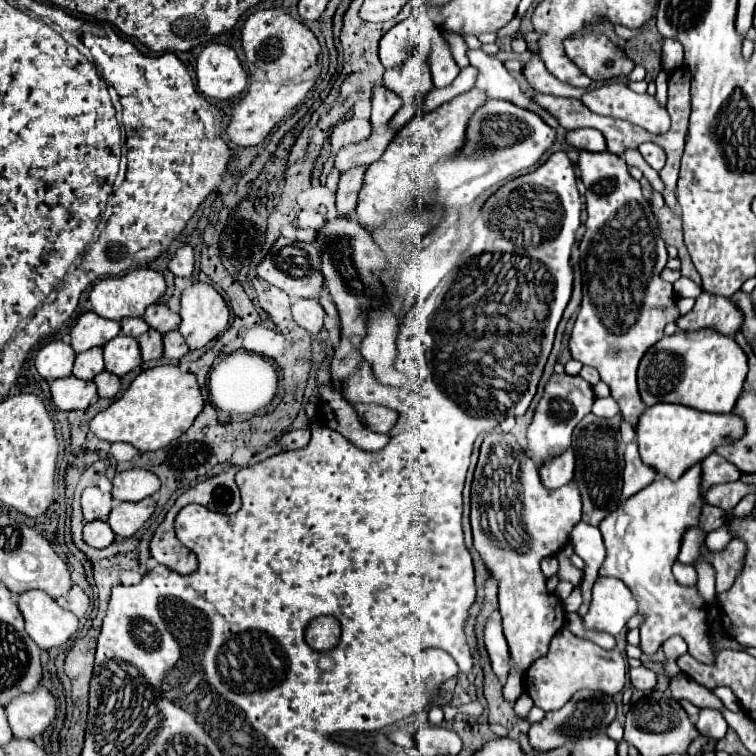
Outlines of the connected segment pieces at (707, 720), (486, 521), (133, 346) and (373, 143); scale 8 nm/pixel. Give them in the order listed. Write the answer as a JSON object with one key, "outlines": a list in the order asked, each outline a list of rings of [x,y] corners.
{"outlines":[[[[704,707],[704,709],[700,709],[700,717],[698,717],[698,723],[696,723],[696,729],[702,735],[714,737],[714,739],[722,739],[726,735],[726,731],[728,731],[728,723],[726,723],[724,715],[718,709]]],[[[488,433],[480,447],[480,459],[474,471],[472,481],[472,533],[474,533],[474,547],[482,555],[484,565],[498,581],[498,601],[500,601],[500,615],[504,625],[504,637],[510,647],[510,673],[526,671],[536,659],[548,653],[550,639],[562,629],[564,625],[564,607],[562,601],[546,591],[546,577],[540,571],[540,561],[546,555],[556,555],[568,541],[572,527],[580,521],[582,501],[574,481],[568,485],[548,491],[540,477],[538,469],[520,449],[512,435],[504,433]]],[[[122,333],[114,339],[110,339],[104,345],[104,363],[106,363],[106,371],[110,371],[118,377],[130,373],[132,369],[136,369],[142,363],[138,341],[134,337],[126,337]]],[[[384,127],[380,131],[374,131],[368,141],[358,143],[358,145],[350,145],[350,147],[338,151],[334,167],[340,173],[344,173],[344,171],[348,171],[352,167],[372,165],[374,161],[378,161],[382,157],[382,153],[388,147],[388,143],[392,141],[392,137],[394,137],[394,133],[388,127]]]]}

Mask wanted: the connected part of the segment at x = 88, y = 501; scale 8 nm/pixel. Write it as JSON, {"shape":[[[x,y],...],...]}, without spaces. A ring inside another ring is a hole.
{"shape":[[[88,487],[82,493],[82,513],[86,521],[96,521],[96,519],[108,519],[112,511],[112,495],[102,493],[98,487]]]}

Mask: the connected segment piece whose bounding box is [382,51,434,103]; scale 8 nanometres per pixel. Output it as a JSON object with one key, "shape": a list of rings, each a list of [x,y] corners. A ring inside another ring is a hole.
{"shape":[[[416,51],[406,63],[396,69],[388,69],[382,79],[388,91],[396,91],[404,103],[412,101],[418,95],[428,95],[432,91],[432,77],[428,67],[428,53]]]}

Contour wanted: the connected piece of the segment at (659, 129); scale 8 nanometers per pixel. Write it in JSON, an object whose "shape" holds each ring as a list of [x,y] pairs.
{"shape":[[[606,85],[592,89],[582,97],[582,103],[598,115],[624,119],[644,127],[650,133],[664,133],[670,127],[668,111],[662,109],[654,97],[638,95],[626,85]]]}

